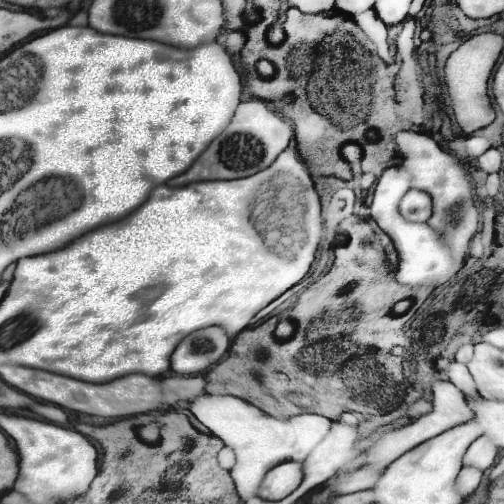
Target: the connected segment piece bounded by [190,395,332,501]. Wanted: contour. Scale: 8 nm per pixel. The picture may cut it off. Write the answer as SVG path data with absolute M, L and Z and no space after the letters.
M202 395L190 403L190 411L204 423L216 437L236 451L236 465L232 467L232 479L238 495L246 501L258 495L258 487L266 473L284 461L304 461L310 451L328 435L332 421L320 415L296 415L292 419L276 419L262 409L232 397L232 395Z

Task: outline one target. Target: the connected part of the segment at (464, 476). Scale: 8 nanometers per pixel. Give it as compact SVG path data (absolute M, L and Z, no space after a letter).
M464 467L464 469L460 471L460 475L458 475L458 491L460 491L464 497L472 495L472 493L478 489L478 485L480 485L482 475L484 475L484 471L480 471L480 469L476 469L476 467Z

